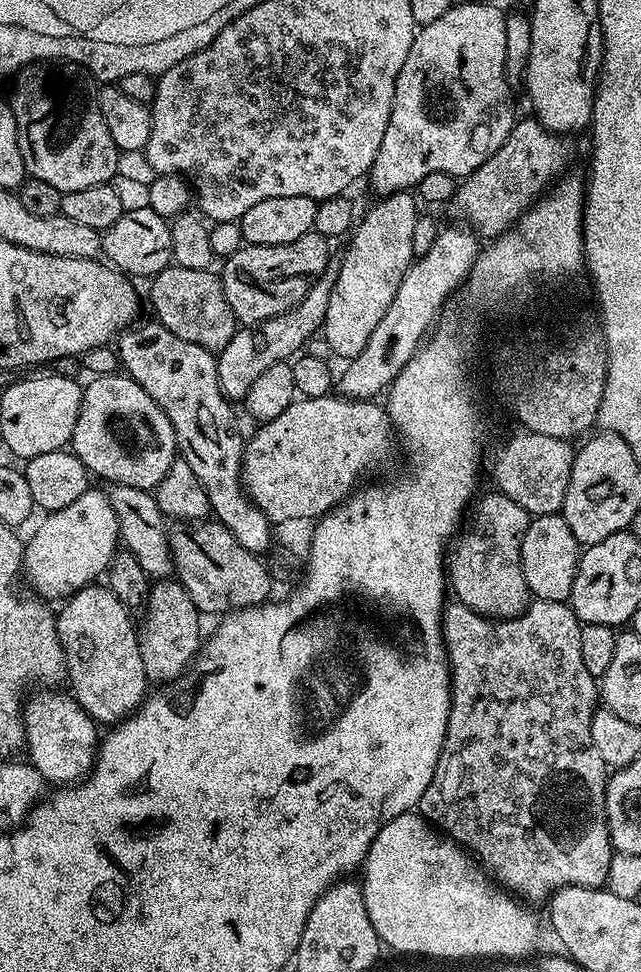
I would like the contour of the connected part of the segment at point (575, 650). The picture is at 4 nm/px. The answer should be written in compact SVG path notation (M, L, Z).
M533 599L523 614L512 620L490 620L470 610L465 604L452 602L442 613L442 640L448 649L448 667L452 674L452 709L448 730L444 735L444 749L434 778L420 799L419 815L467 849L491 873L497 885L503 886L513 897L529 905L543 905L553 892L566 886L599 888L607 885L614 855L608 833L608 815L604 812L604 791L610 769L602 762L602 754L598 754L590 734L592 715L598 711L598 680L590 674L590 670L586 670L586 662L582 662L580 619L565 602Z

